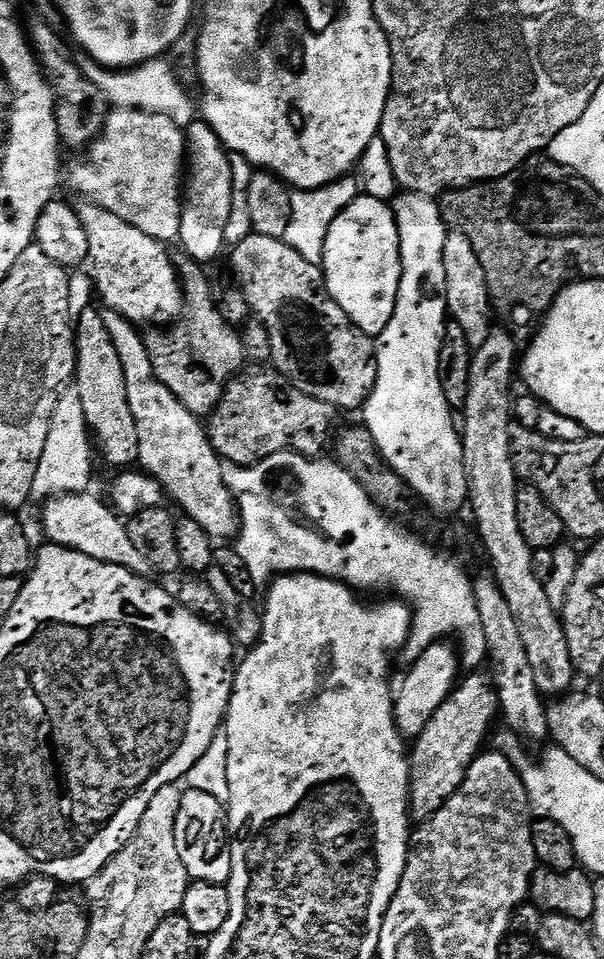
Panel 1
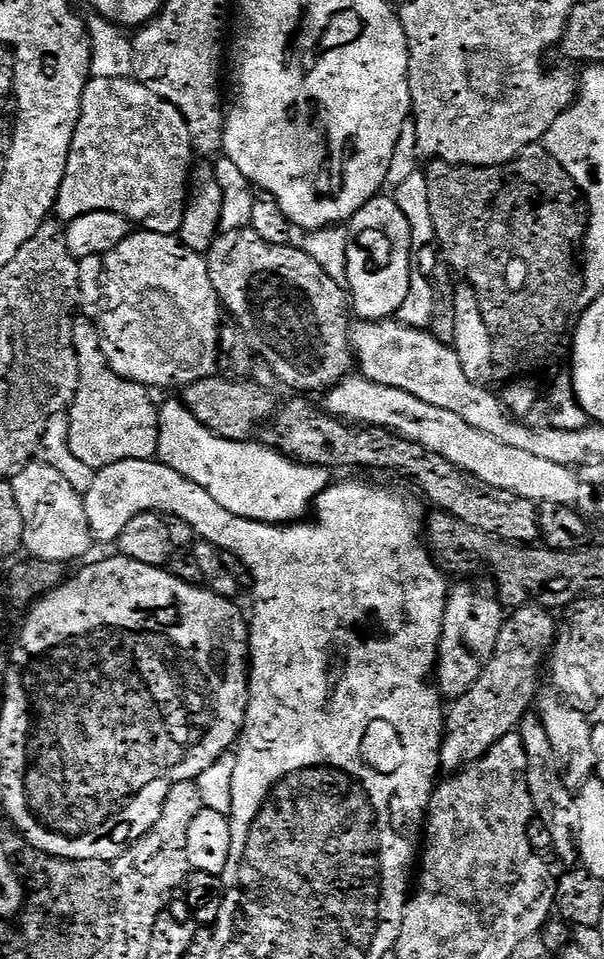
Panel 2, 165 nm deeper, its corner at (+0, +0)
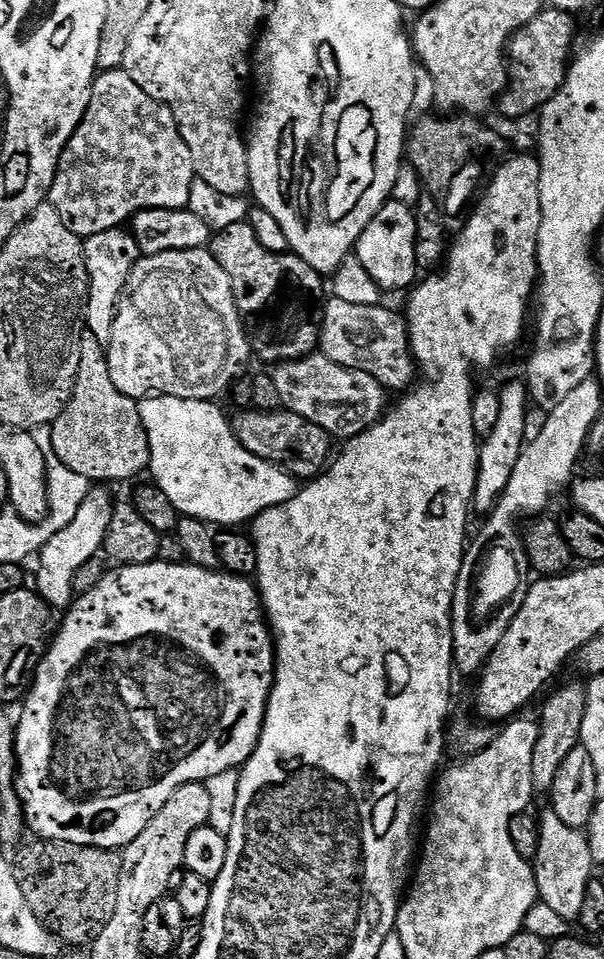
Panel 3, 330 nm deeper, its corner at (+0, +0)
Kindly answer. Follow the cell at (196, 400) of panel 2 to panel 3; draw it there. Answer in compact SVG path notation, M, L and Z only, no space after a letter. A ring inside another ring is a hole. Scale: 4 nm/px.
M240 410L237 413L236 417L234 415L231 417L230 423L240 445L250 450L250 454L282 466L284 471L297 481L307 482L319 476L333 455L333 437L321 426L307 421L296 413L285 410L274 412Z

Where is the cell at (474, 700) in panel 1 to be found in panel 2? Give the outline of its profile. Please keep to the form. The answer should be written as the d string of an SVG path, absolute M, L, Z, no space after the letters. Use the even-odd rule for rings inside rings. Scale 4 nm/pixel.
M539 606L517 608L505 619L504 625L500 627L500 633L496 638L496 645L492 650L484 669L480 671L480 677L466 694L455 697L451 701L452 709L449 707L444 721L444 732L440 737L439 745L439 767L445 768L445 773L455 774L461 768L467 768L478 758L482 758L503 736L513 735L518 725L525 716L529 715L536 692L536 671L542 668L542 661L545 659L546 650L551 649L553 640L556 639L555 619L551 620L549 613Z

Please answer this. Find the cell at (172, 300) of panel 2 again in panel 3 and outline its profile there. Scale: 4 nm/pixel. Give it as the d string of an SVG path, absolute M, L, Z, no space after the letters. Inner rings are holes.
M204 248L141 255L120 296L114 326L106 345L110 382L134 401L150 396L173 396L215 401L245 375L244 367L254 353L226 270Z

